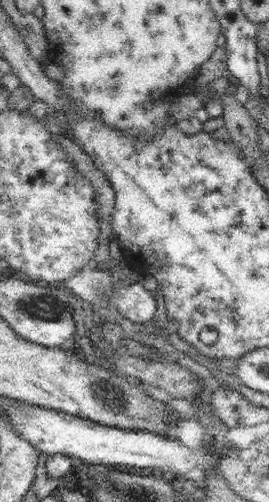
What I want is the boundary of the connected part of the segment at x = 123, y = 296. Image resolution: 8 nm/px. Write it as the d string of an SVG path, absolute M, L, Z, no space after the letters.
M132 284L122 290L112 286L112 302L118 306L118 312L134 324L150 322L156 312L154 296L150 296L150 292L140 284Z

